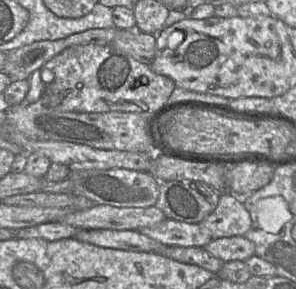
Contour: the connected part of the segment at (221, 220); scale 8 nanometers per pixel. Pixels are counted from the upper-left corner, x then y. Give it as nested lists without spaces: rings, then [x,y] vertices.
[[[222,192],[215,210],[199,224],[212,239],[243,236],[251,227],[251,217],[241,197]]]

